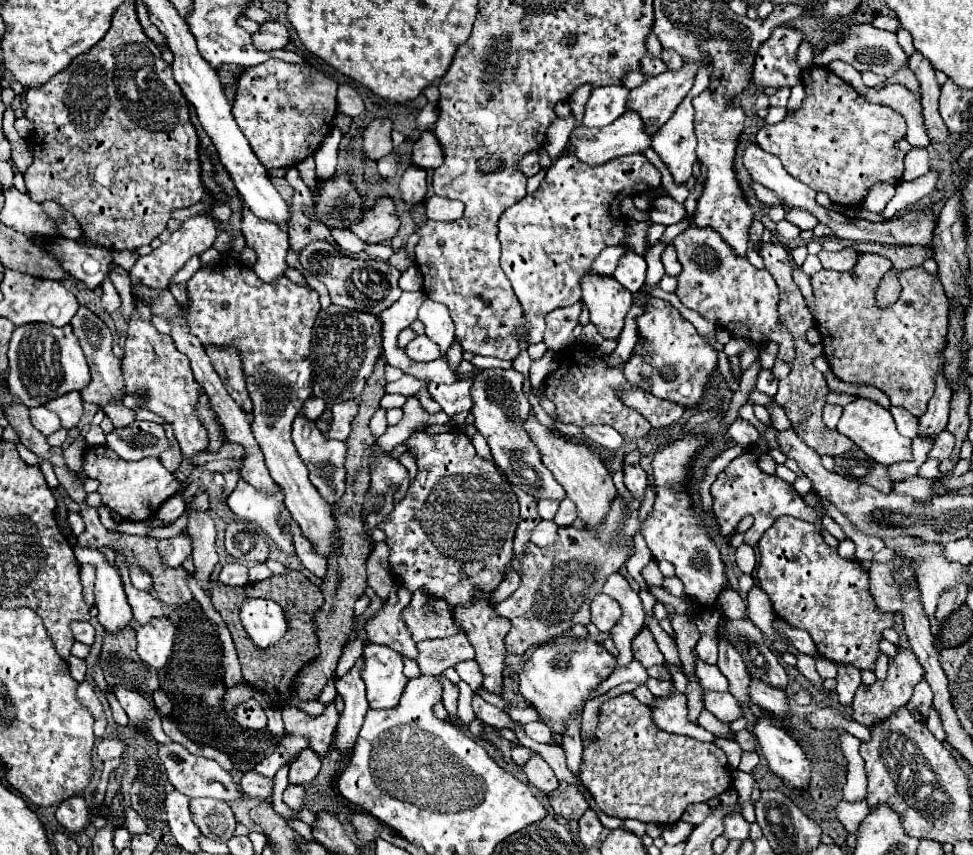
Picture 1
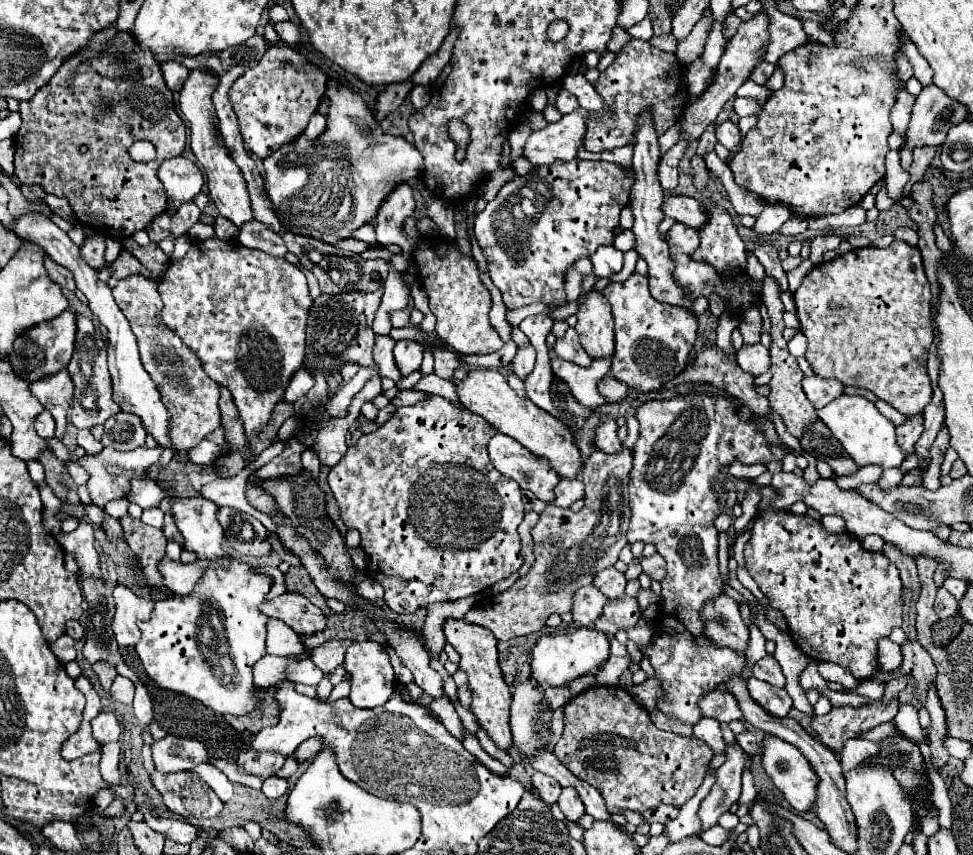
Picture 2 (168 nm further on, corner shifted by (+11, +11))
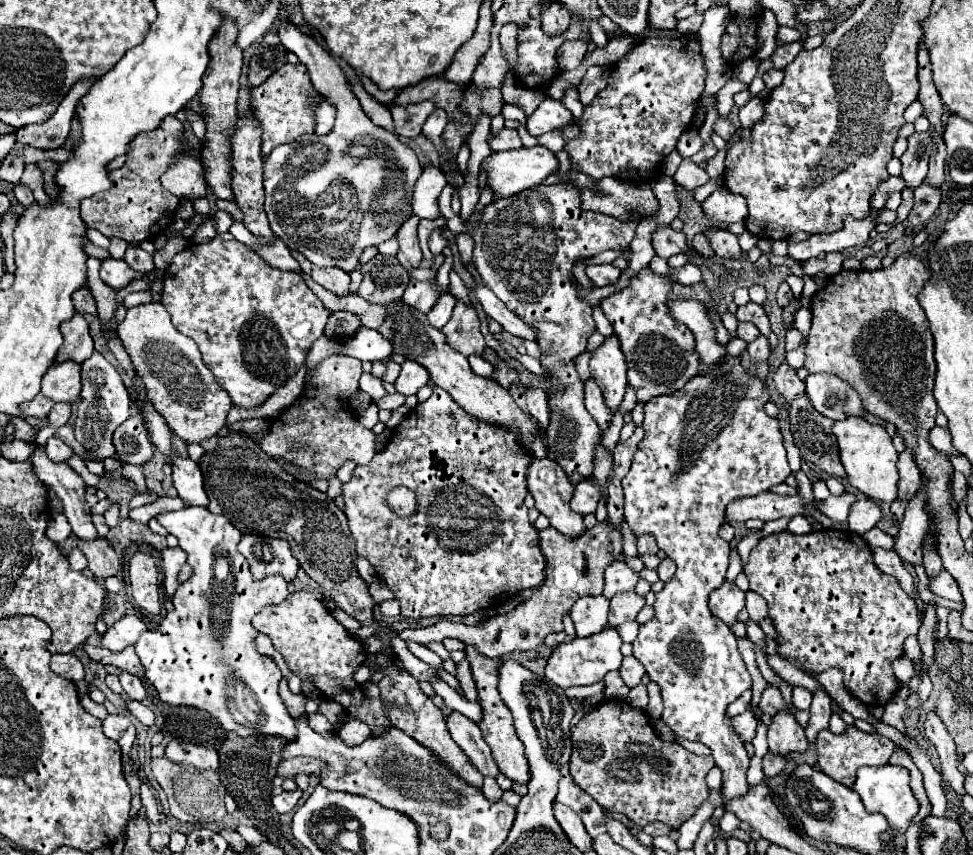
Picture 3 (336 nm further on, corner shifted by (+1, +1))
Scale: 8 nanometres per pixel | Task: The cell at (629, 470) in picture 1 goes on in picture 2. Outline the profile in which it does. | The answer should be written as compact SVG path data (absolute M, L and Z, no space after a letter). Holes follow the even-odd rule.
M606 418L600 424L600 428L596 430L596 446L598 446L600 452L612 454L612 456L614 454L620 454L622 442L618 440L616 430L618 430L618 426L616 426L616 420L612 420L612 418Z

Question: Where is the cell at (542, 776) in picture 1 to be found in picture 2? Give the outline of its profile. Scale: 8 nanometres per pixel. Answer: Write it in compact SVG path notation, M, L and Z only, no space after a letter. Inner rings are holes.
M532 770L532 774L530 774L530 786L540 796L540 800L544 800L546 804L558 802L558 796L560 796L562 788L560 788L560 784L552 776L546 776L546 774L538 772L538 770Z

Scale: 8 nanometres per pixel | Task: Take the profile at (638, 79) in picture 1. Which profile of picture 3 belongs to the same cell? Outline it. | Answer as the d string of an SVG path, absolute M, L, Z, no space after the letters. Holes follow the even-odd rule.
M592 66L586 70L586 74L582 76L582 80L578 84L580 102L584 106L588 106L592 102L592 98L598 94L598 90L602 90L606 86L604 76L608 76L608 72L610 72L608 66Z

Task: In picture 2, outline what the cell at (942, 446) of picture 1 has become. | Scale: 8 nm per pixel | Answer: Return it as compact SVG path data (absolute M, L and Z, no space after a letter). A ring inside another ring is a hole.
M842 394L840 398L818 410L818 418L830 428L834 438L842 442L844 450L858 462L858 466L878 464L882 468L892 468L904 462L904 450L896 440L896 426L888 418L884 418L878 408L864 396Z

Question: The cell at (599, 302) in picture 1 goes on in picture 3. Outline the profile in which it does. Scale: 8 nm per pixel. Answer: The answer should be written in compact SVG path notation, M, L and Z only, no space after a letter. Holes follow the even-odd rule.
M614 334L606 338L598 350L592 352L590 374L600 386L606 406L610 408L612 414L616 414L624 398L628 380L626 380L626 360L622 356L622 350L618 348L618 338Z

